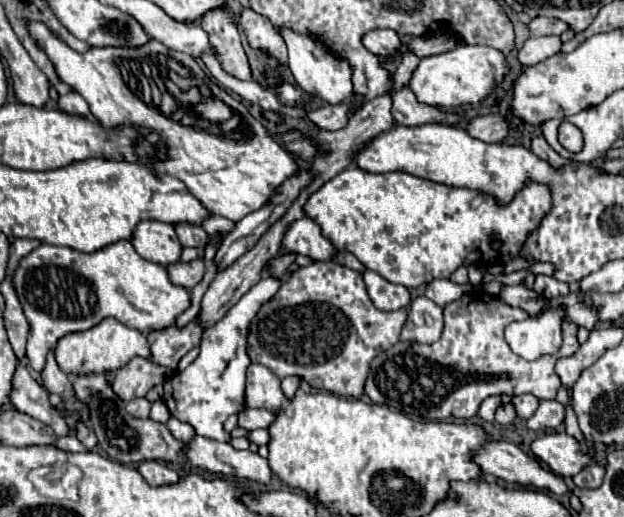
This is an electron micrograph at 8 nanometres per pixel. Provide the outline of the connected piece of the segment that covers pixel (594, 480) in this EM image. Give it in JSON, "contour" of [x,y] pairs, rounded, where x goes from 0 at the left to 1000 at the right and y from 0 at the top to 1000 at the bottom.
{"contour":[[[949,897],[942,905],[936,905],[933,913],[926,913],[917,928],[923,940],[929,944],[958,944],[965,936],[965,925],[968,925],[968,901],[958,901],[958,897]]]}

